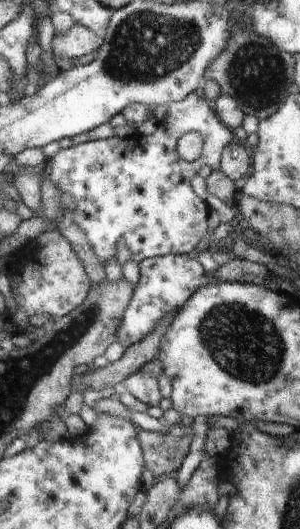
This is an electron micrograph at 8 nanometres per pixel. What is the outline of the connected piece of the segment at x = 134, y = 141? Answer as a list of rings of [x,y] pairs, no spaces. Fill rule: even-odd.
[[[194,92],[182,101],[171,103],[165,109],[164,119],[151,135],[136,134],[129,138],[113,136],[90,140],[62,148],[45,162],[49,170],[48,177],[59,187],[60,193],[70,195],[75,201],[74,221],[83,229],[91,248],[104,265],[110,258],[114,258],[116,243],[120,239],[126,243],[131,259],[140,263],[151,257],[192,255],[200,239],[206,235],[210,208],[192,190],[190,181],[204,165],[209,165],[212,170],[218,169],[223,149],[230,142],[236,141],[236,138],[234,132],[219,120],[205,100],[200,92]],[[188,131],[197,131],[204,141],[200,157],[192,162],[183,160],[176,152],[176,142]]]

